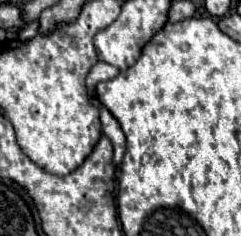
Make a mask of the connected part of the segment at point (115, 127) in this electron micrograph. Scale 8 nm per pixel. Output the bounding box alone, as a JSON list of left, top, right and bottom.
[100,106,126,168]

